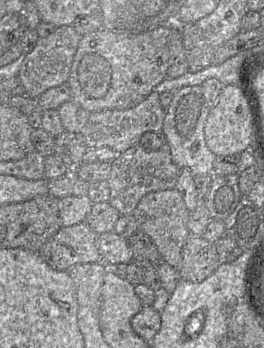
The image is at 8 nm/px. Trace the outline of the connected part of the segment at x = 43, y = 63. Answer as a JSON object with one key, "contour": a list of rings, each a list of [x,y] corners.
{"contour":[[[67,25],[57,27],[53,34],[45,38],[39,38],[33,50],[26,55],[17,74],[28,97],[37,99],[48,89],[67,84],[81,37],[72,25]]]}

